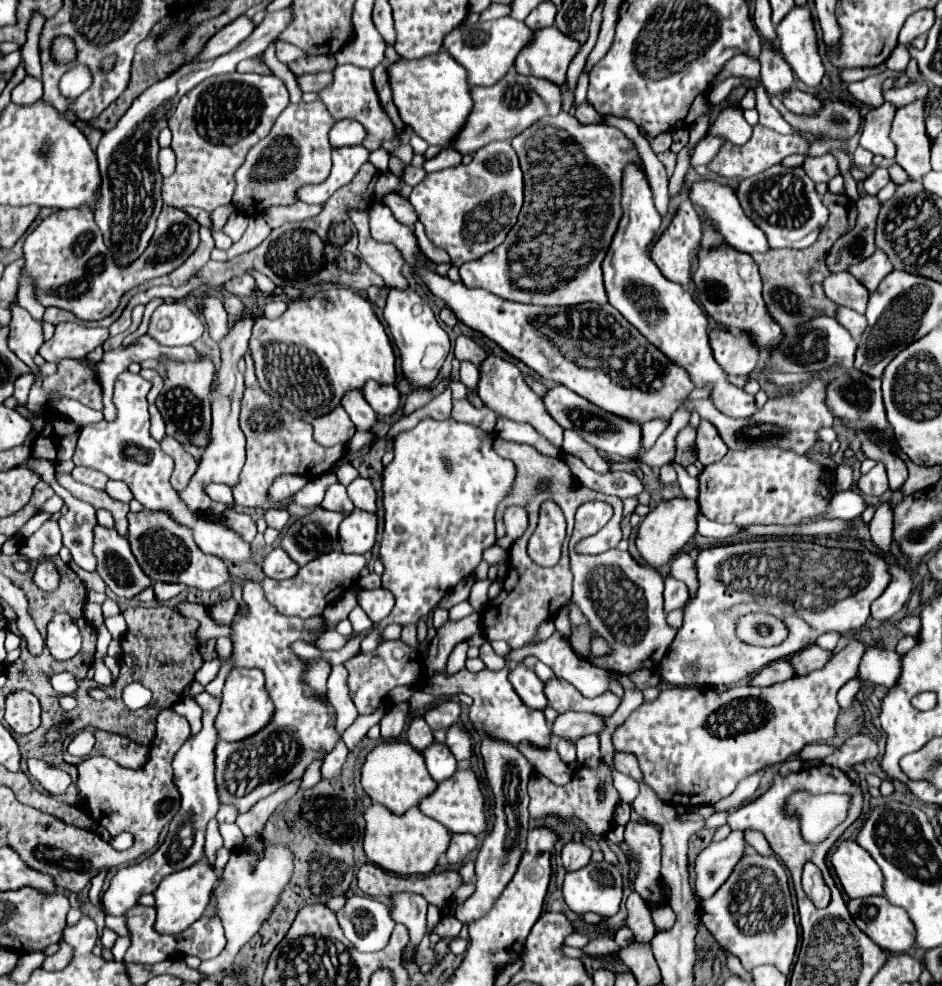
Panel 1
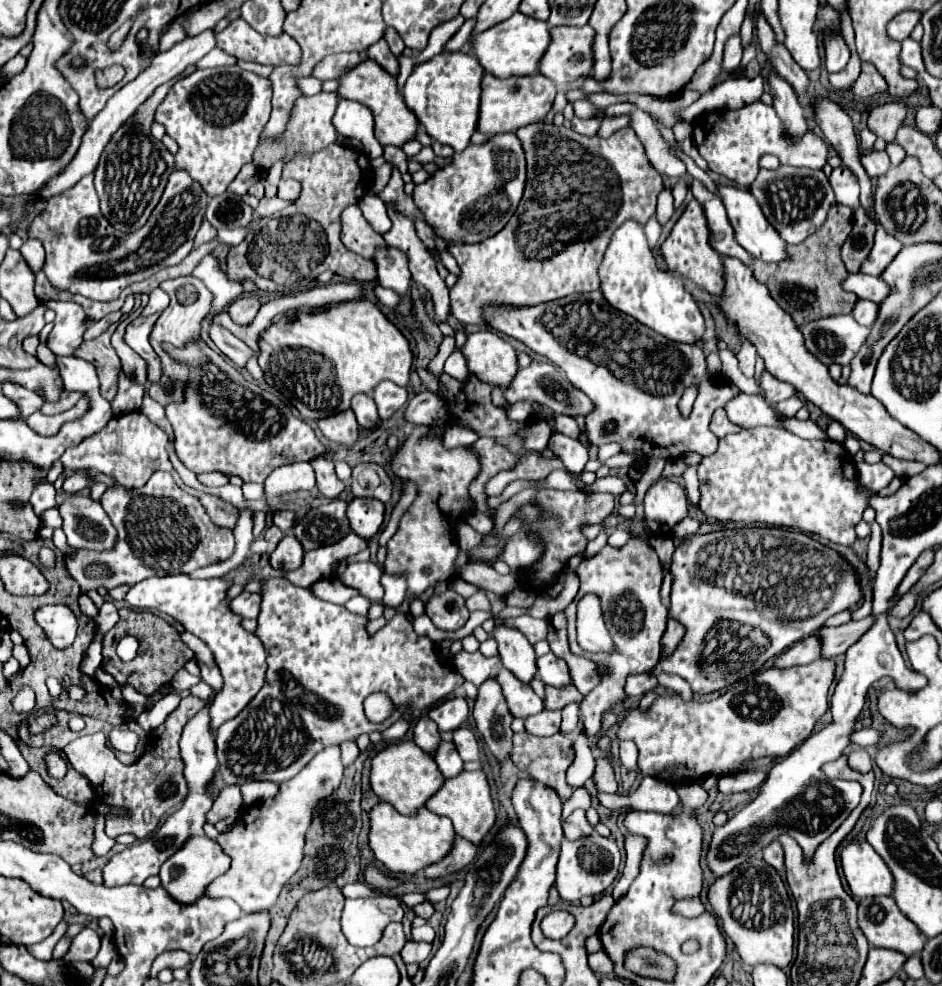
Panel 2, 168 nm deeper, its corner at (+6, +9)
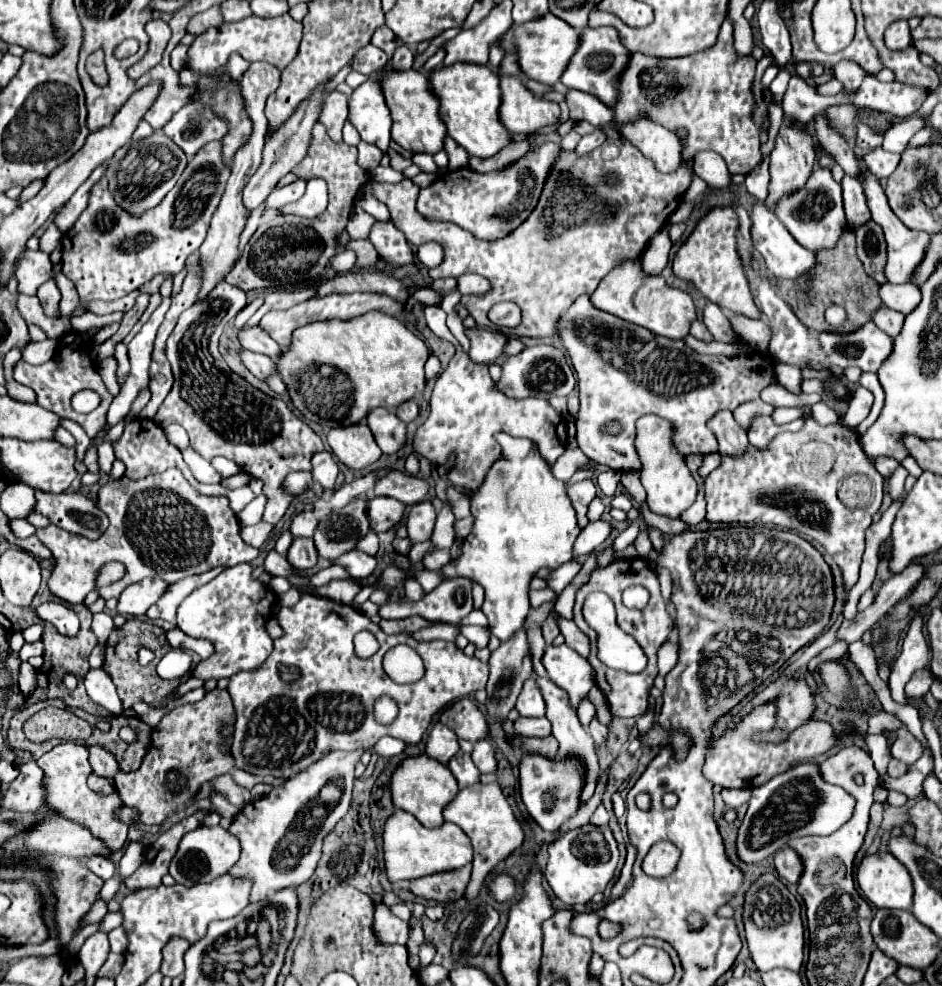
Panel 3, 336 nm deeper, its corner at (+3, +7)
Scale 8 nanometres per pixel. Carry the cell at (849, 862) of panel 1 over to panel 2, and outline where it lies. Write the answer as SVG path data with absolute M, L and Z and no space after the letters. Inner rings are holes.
M866 841L848 843L842 853L842 869L854 899L892 895L894 877L884 859Z

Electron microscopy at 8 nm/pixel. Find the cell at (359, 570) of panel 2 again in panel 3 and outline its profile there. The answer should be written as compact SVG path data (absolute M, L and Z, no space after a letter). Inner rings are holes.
M355 549L345 553L345 555L341 555L341 557L337 557L335 563L343 565L355 579L367 579L375 571L375 567L377 567L375 557L365 555L361 551L355 551Z

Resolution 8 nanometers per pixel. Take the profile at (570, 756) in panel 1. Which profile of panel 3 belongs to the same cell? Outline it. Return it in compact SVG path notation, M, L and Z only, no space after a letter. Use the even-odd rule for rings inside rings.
M563 643L559 647L549 645L545 649L543 665L549 673L549 679L557 683L559 689L567 691L569 705L573 709L579 709L581 701L587 697L589 689L595 685L593 669L589 661Z

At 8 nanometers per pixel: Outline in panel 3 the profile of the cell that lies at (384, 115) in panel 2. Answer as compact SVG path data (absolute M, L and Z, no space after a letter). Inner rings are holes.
M381 69L373 75L373 79L381 85L385 103L391 111L393 127L391 127L391 139L401 145L407 151L419 153L437 153L443 147L445 139L445 125L439 123L437 119L437 99L429 91L429 81L427 75L407 69L407 71L393 71L393 69Z

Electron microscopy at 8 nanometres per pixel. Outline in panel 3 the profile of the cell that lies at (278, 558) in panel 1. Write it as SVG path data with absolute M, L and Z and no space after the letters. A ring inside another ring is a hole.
M303 537L293 539L293 543L291 543L289 551L287 551L287 561L299 571L315 567L317 551L313 547L313 539L303 539Z

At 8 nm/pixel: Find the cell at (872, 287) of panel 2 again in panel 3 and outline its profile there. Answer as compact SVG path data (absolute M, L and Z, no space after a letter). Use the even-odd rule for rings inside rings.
M881 283L879 297L885 307L891 307L901 313L909 313L921 301L921 291L917 287L911 287L911 283L901 283L901 285Z

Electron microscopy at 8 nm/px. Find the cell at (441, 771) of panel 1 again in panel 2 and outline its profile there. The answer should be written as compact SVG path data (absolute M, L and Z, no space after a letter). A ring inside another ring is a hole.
M442 741L442 743L438 745L436 753L434 753L434 761L438 763L438 767L440 767L440 771L442 771L442 775L444 775L446 779L456 777L456 775L464 769L464 761L460 759L460 755L458 755L454 743Z

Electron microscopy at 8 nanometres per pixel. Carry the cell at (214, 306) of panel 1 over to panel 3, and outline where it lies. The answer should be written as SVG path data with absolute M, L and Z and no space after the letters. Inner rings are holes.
M241 349L239 355L241 355L243 365L261 381L265 381L265 377L275 371L275 363L271 361L271 357L265 357L261 353L253 353L253 351L247 351L247 349Z

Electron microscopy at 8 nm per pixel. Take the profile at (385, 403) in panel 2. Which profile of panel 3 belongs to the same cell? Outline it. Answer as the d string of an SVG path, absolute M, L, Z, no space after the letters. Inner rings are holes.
M413 399L401 403L397 409L395 409L395 415L405 421L405 423L411 423L415 417L417 417L417 403Z

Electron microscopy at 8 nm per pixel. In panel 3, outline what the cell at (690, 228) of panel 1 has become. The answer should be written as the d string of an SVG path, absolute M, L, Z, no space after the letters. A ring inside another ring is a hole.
M711 207L695 225L693 233L679 247L673 261L673 271L679 279L691 281L709 301L717 303L721 309L741 313L745 317L759 319L759 309L753 301L747 277L743 273L741 259L737 255L737 215L731 207Z

